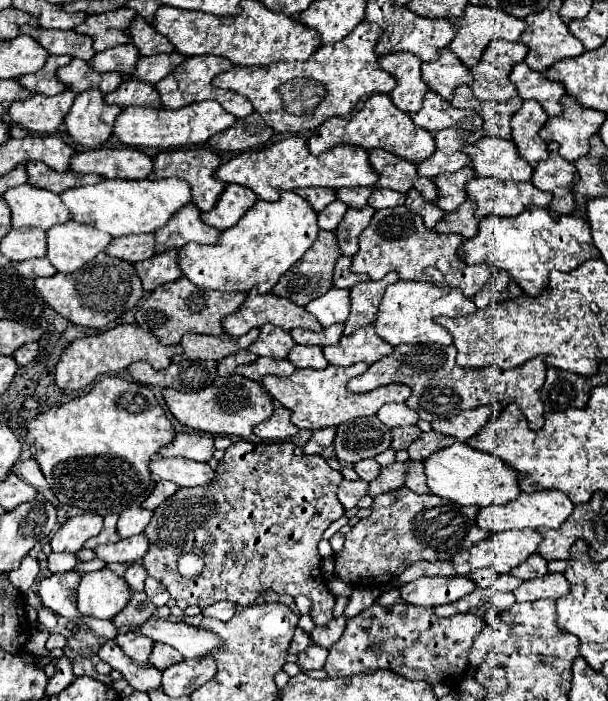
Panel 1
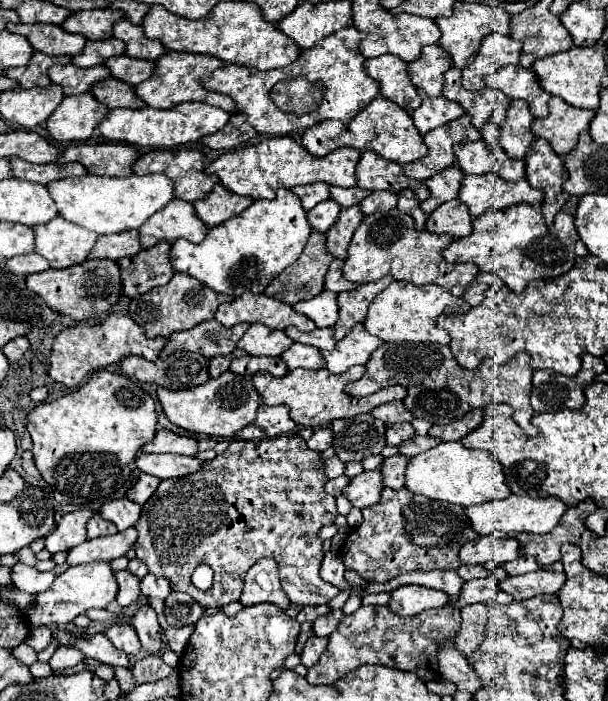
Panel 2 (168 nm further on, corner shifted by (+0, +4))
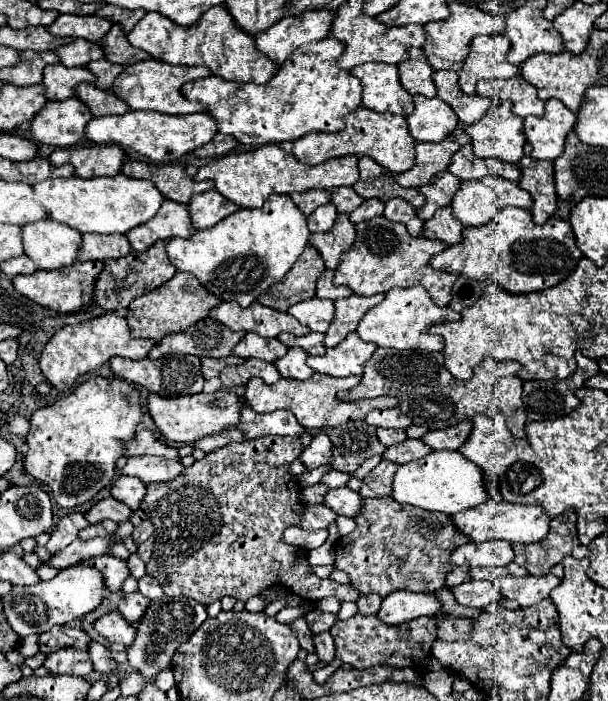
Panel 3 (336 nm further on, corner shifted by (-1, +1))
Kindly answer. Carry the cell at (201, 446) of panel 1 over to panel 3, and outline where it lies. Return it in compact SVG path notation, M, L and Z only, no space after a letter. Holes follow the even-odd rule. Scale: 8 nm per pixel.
M138 428L134 442L130 442L130 446L126 446L126 456L142 456L142 454L154 454L154 456L164 456L164 458L180 458L178 448L160 442L154 436L154 432L148 428Z

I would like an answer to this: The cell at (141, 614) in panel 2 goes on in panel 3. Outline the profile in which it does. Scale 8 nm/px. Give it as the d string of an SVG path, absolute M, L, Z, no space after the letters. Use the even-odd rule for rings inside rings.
M134 592L134 594L124 594L124 598L122 598L120 606L118 606L118 612L120 612L132 626L136 626L136 624L144 618L148 604L150 604L150 598L142 596L142 594L138 594L138 592Z

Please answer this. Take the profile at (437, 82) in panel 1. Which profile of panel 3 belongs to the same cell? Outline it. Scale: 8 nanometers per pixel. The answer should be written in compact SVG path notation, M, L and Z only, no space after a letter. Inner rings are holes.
M410 48L408 50L410 60L398 64L400 70L400 82L410 94L422 94L428 98L436 96L436 86L432 80L432 66L424 54L422 48Z

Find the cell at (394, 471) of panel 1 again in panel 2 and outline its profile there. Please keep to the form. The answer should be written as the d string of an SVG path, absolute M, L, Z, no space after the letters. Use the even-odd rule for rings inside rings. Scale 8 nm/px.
M365 471L349 481L349 485L343 489L343 495L351 501L353 507L365 509L379 501L381 497L381 473L379 471Z

